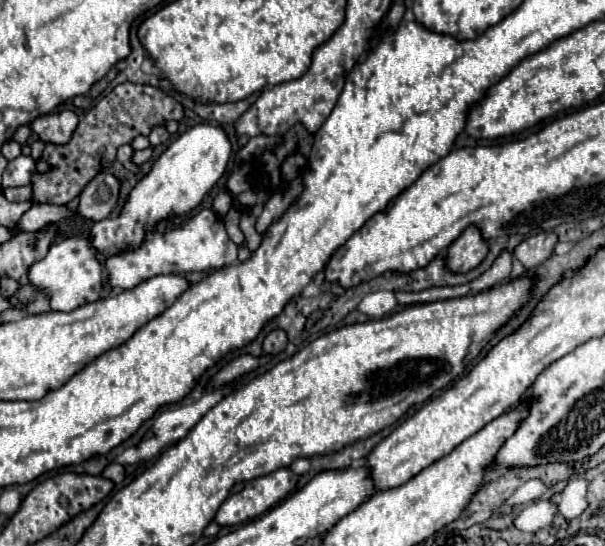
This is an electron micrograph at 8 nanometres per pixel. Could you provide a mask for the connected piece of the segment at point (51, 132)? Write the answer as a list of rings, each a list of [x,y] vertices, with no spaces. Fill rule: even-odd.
[[[58,111],[58,113],[40,115],[30,123],[32,131],[38,133],[38,137],[44,143],[50,141],[56,145],[64,145],[66,141],[70,141],[76,125],[78,125],[78,117],[72,111]]]

